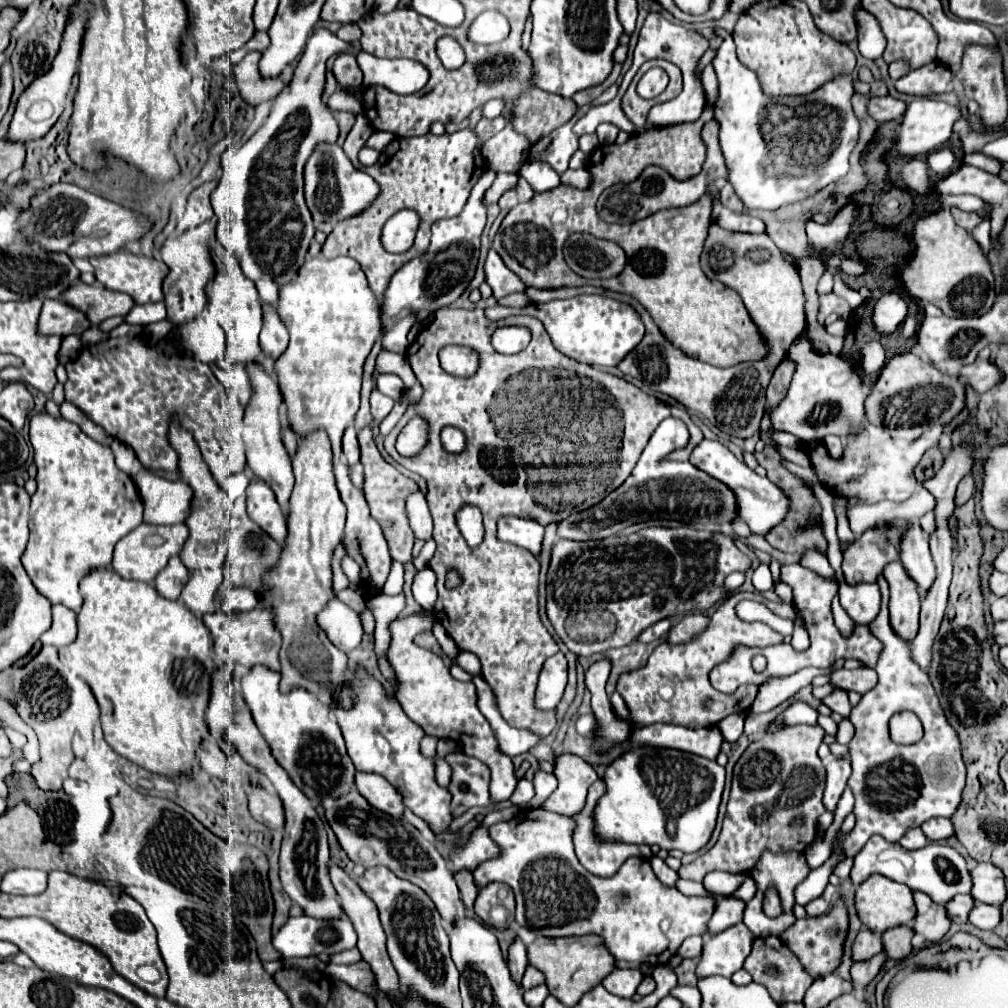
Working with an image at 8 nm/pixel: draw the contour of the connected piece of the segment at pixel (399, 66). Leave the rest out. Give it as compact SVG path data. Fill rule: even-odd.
M359 52L357 62L363 70L363 86L381 84L391 92L410 95L420 91L429 80L429 72L419 62L409 59L383 59Z

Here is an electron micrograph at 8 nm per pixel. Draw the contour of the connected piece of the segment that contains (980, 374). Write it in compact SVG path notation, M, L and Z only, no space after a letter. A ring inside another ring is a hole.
M985 360L985 362L973 362L973 364L963 366L961 376L977 392L987 392L987 390L995 388L1003 380L1003 372L993 362L989 362L989 360Z

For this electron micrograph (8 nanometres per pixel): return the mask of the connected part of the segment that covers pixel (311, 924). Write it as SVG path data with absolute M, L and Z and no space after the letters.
M345 914L341 918L331 918L331 920L297 916L297 918L291 918L273 936L273 946L283 954L283 958L301 958L301 956L313 956L313 954L319 954L319 952L337 954L337 952L355 948L355 942L357 942L357 934L355 934L353 924L349 922L349 918Z

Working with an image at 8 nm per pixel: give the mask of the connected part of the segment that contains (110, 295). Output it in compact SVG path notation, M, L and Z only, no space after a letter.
M77 282L65 292L65 302L85 312L93 326L99 326L103 320L113 316L127 316L135 306L135 300L129 294L107 290L105 286L89 286Z

